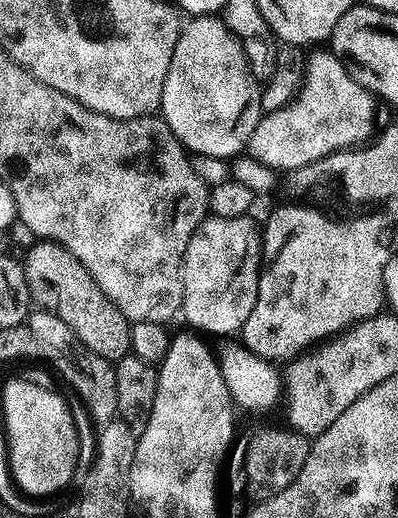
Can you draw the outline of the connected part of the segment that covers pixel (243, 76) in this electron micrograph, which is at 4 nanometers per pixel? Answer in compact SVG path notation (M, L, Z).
M221 16L190 17L182 26L176 39L176 51L172 51L172 63L168 67L168 79L164 79L164 95L160 116L191 154L233 159L249 146L252 131L260 123L262 89L250 73L250 65L238 38L228 31Z

